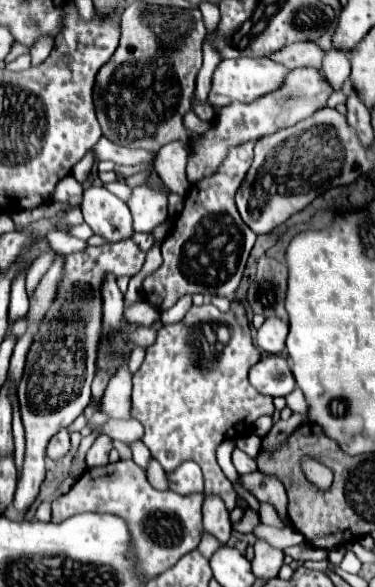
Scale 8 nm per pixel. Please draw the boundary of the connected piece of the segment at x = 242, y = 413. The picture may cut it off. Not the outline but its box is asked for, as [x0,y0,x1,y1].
[131,299,273,511]

